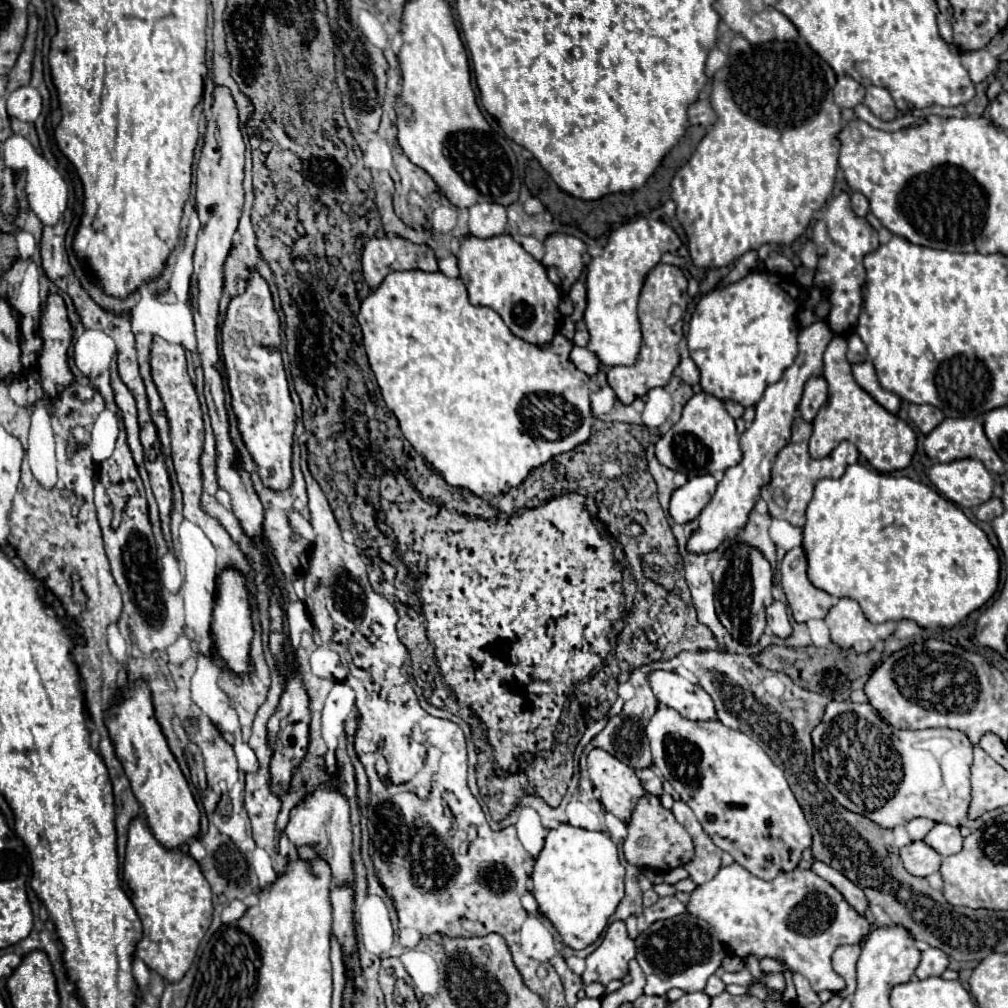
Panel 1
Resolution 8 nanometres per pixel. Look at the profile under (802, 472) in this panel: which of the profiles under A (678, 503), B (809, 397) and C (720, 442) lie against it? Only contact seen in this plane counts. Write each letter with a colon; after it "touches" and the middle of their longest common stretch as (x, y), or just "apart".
A: apart
B: touches (804, 420)
C: apart

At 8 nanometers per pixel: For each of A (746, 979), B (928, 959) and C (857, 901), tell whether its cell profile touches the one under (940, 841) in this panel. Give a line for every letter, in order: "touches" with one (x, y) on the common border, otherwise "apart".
A: apart
B: apart
C: apart

